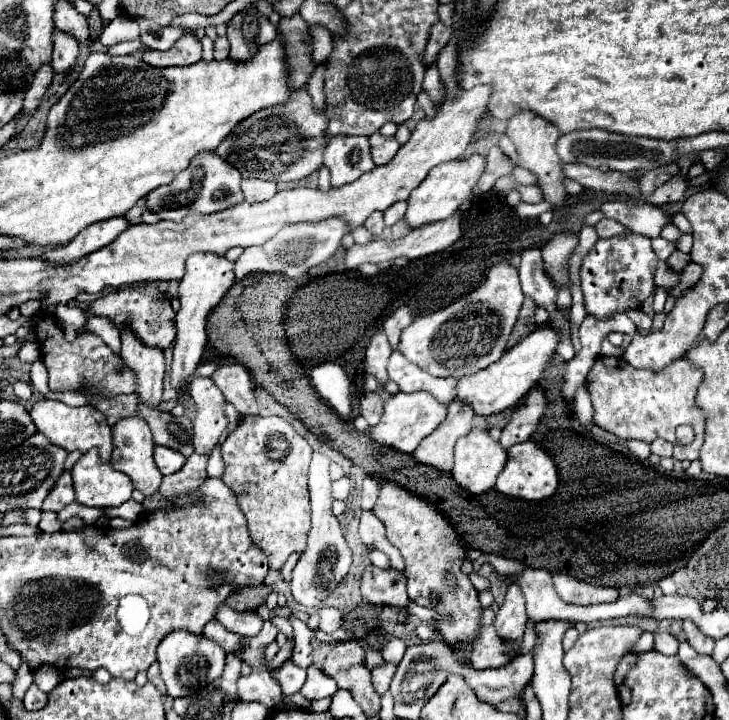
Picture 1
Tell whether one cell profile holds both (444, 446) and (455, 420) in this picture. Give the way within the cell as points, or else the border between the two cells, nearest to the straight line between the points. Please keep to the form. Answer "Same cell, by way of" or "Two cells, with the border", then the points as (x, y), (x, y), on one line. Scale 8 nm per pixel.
Same cell, by way of (452, 434)

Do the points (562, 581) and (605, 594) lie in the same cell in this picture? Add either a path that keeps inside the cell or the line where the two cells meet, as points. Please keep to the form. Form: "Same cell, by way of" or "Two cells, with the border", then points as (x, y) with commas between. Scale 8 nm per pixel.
Same cell, by way of (584, 590)

